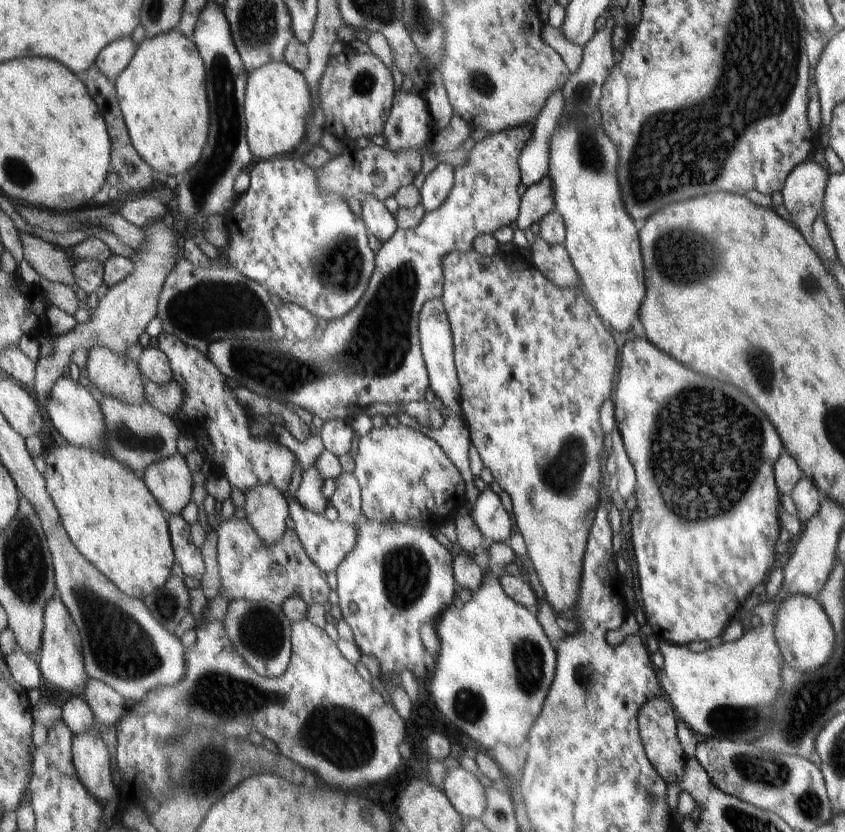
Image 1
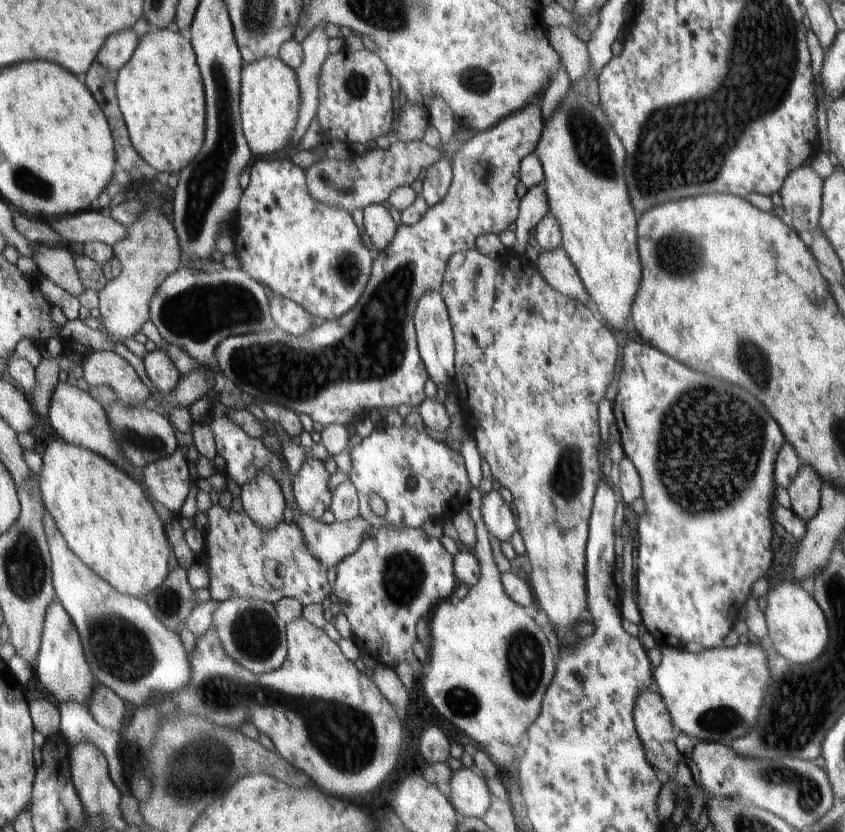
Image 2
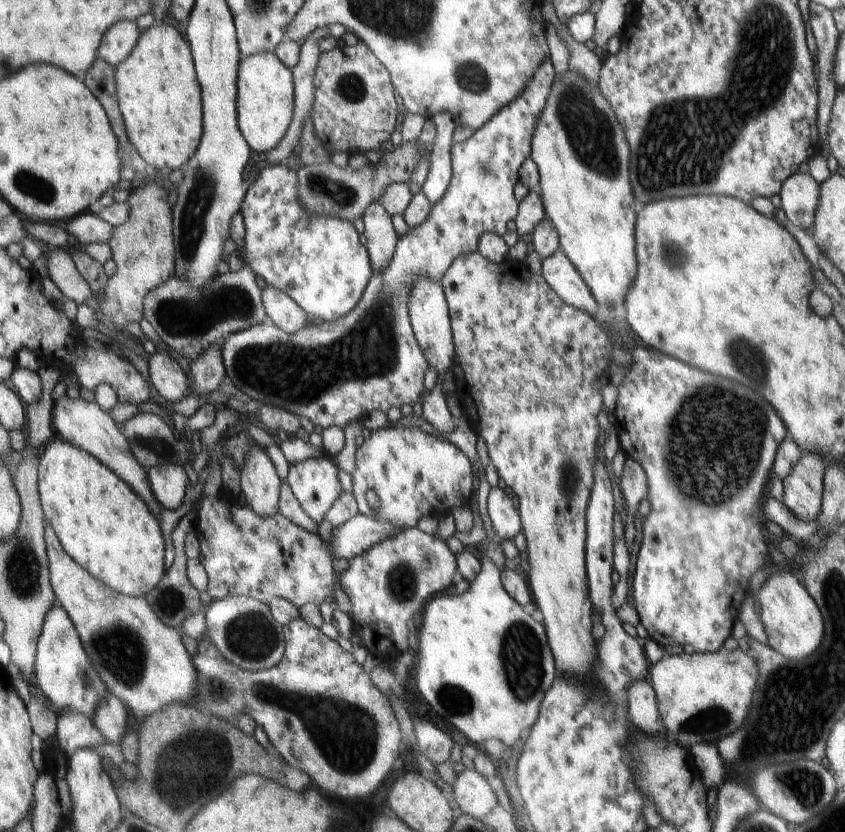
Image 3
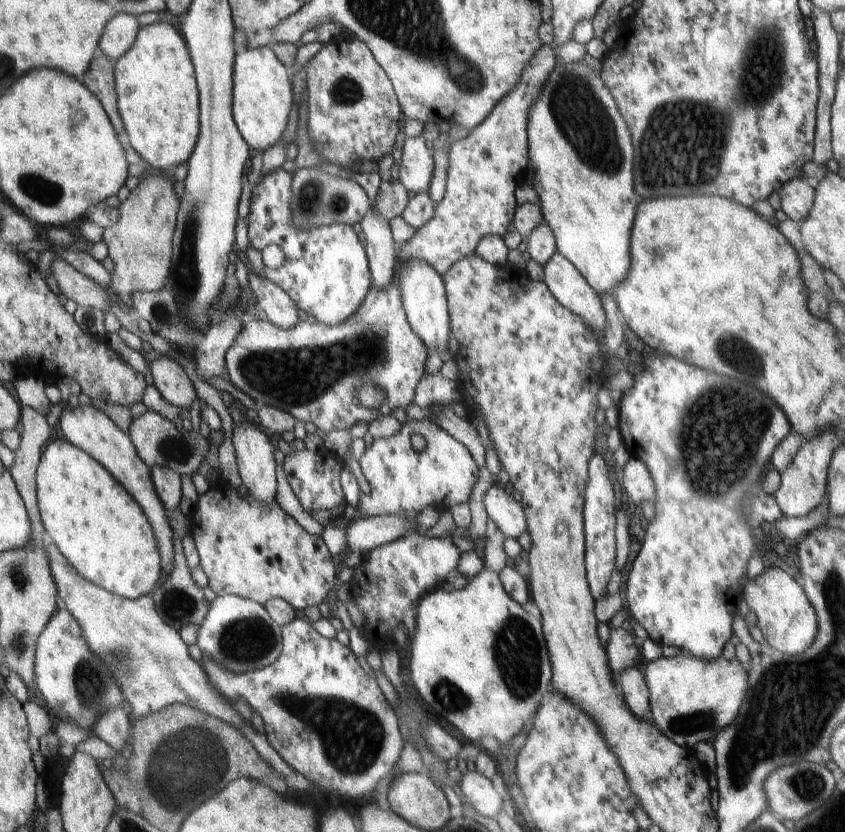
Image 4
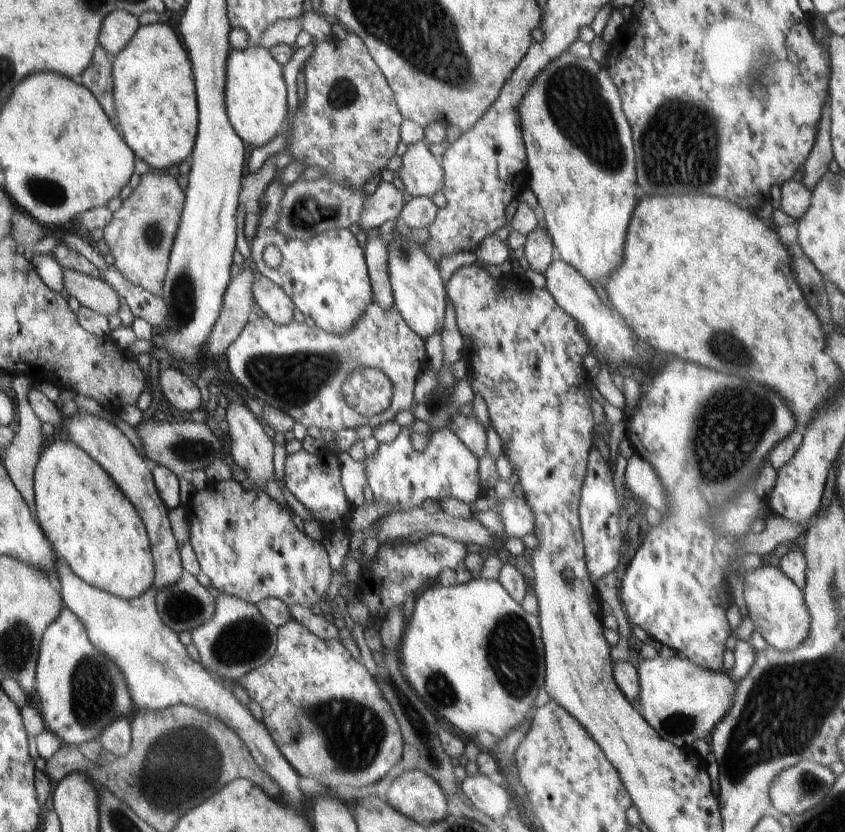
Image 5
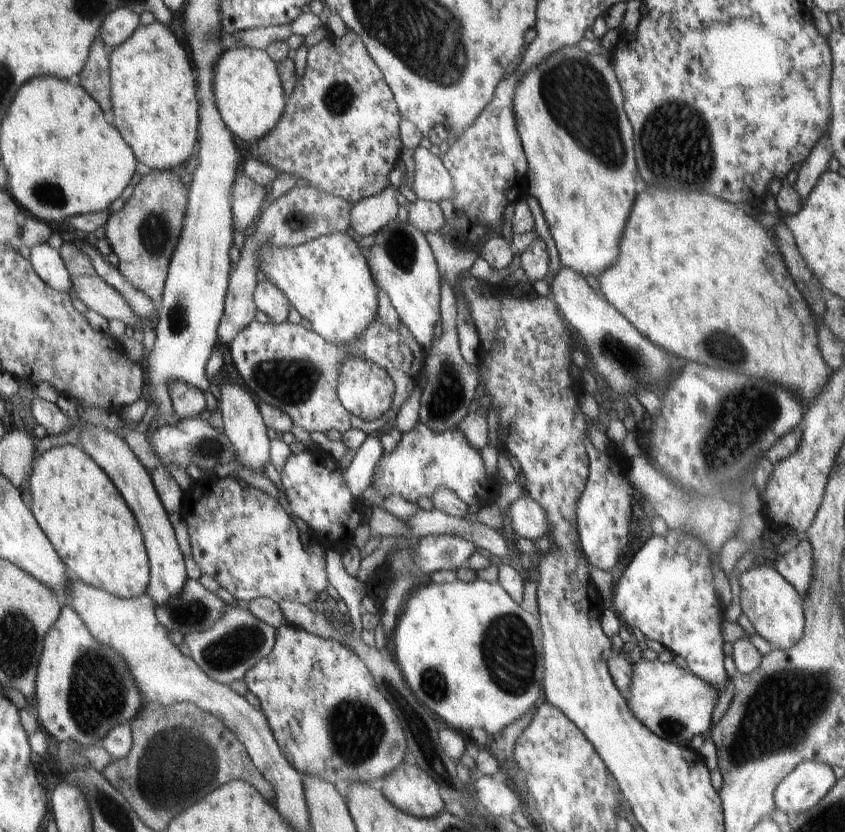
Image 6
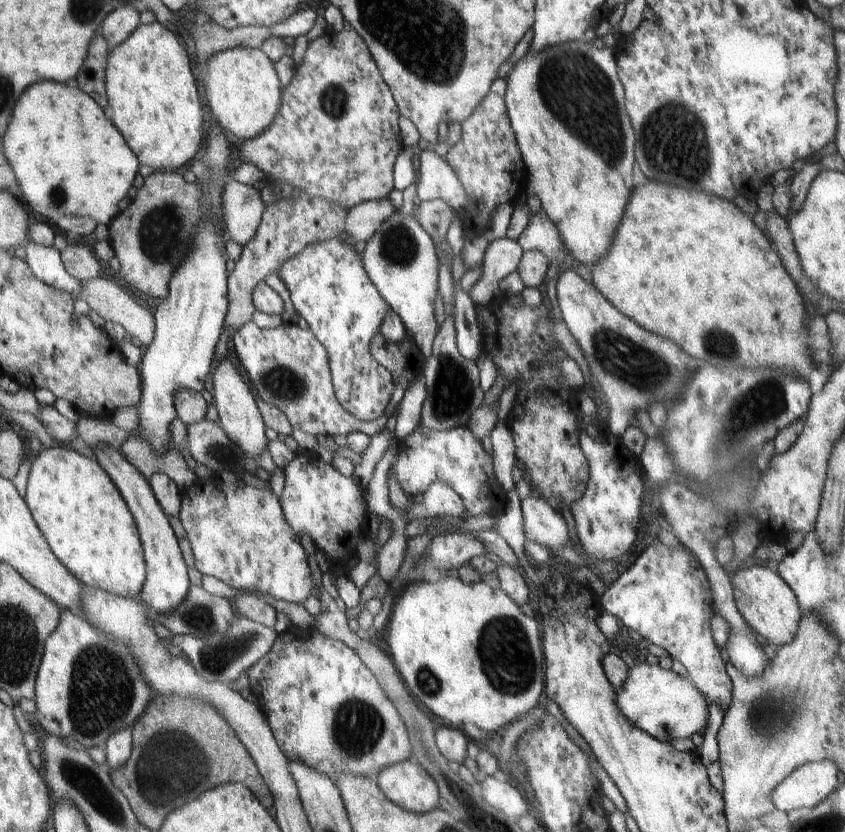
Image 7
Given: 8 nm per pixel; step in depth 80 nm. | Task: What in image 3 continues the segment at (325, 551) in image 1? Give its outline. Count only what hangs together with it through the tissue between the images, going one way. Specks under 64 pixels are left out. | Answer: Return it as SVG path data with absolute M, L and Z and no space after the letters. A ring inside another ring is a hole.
M356 515L342 526L333 528L333 541L328 544L331 557L351 559L378 541L391 537L398 527L366 515Z

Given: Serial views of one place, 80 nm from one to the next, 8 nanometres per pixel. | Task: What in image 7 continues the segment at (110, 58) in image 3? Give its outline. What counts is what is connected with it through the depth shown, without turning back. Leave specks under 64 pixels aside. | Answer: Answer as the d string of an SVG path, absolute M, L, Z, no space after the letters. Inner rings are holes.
M126 5L113 10L102 21L99 31L111 50L116 45L122 44L140 24L140 13Z

